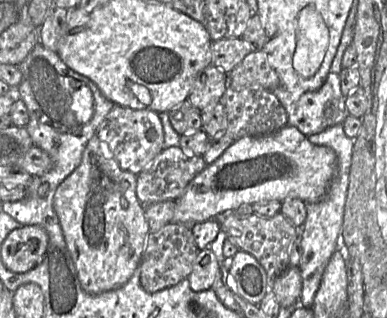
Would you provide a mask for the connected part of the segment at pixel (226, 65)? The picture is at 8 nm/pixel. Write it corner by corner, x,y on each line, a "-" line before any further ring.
241,38
212,41
211,64
227,74
250,52
248,44

